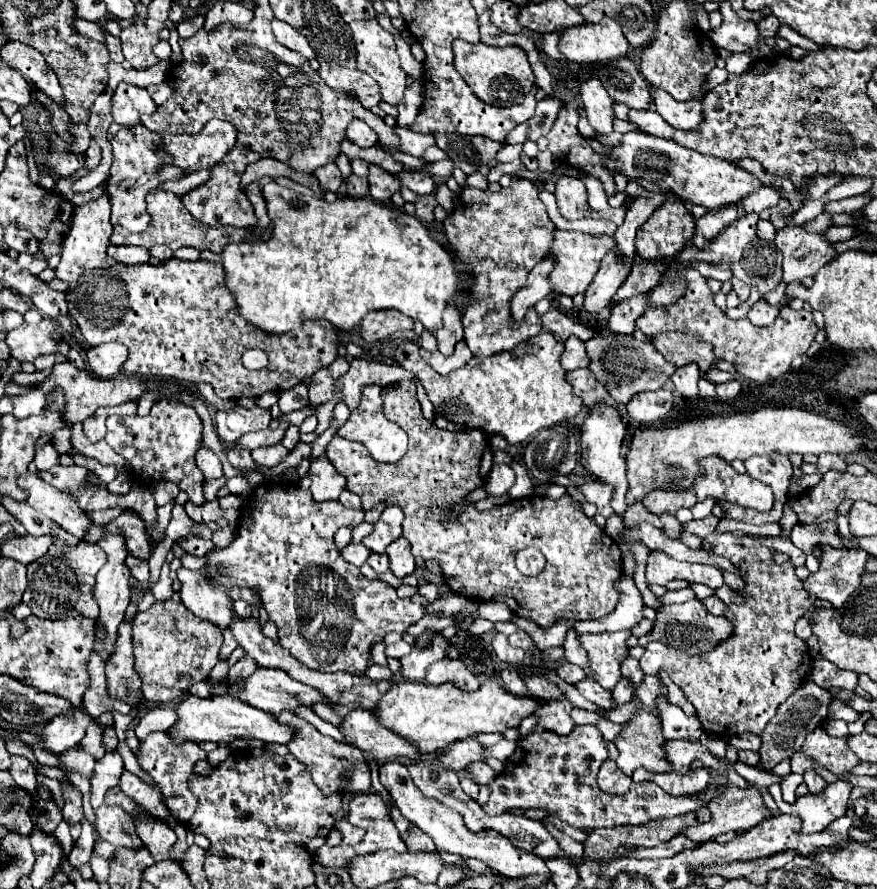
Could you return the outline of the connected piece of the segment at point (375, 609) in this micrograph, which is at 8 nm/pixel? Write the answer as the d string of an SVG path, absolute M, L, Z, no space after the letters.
M265 481L255 487L241 507L241 519L237 537L229 547L219 549L209 555L209 565L201 571L189 571L181 567L177 577L181 581L181 601L199 619L217 625L221 631L231 623L233 601L225 595L231 587L257 587L261 601L279 629L279 643L301 663L315 671L347 671L351 675L365 675L373 665L371 647L389 631L405 633L409 625L417 623L425 613L429 601L421 595L407 599L397 597L395 589L385 581L371 581L361 575L357 567L345 563L341 553L335 549L333 535L339 527L359 525L363 521L363 511L353 511L343 507L338 500L317 502L309 491L301 491L297 485L279 485L273 489L273 481Z

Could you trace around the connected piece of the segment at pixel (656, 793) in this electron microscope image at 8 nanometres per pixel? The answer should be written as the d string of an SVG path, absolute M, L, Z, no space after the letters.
M595 725L575 727L569 735L557 735L555 731L533 731L527 737L517 739L517 747L505 761L503 773L495 775L487 783L491 797L483 809L489 815L501 815L509 809L545 809L577 829L597 829L615 825L643 825L653 819L697 811L721 795L719 785L711 785L693 795L671 795L649 781L639 783L639 789L635 787L625 795L609 795L597 785L599 767L607 757L609 753L605 749L603 735Z

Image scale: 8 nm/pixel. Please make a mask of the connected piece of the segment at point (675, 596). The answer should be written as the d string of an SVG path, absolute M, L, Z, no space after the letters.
M679 589L679 591L667 591L667 595L659 597L663 605L671 605L671 603L683 603L683 601L689 601L693 599L695 593L691 589Z

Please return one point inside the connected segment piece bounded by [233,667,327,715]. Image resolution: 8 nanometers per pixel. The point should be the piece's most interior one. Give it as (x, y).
(273, 690)

